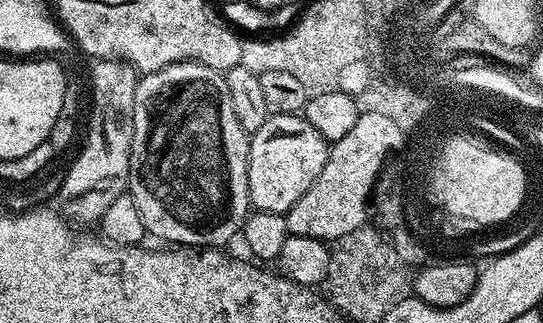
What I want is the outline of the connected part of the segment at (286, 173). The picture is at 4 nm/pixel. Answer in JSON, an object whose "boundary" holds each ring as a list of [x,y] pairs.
{"boundary":[[[300,114],[271,115],[266,120],[266,124],[262,124],[262,128],[258,128],[258,132],[254,132],[250,135],[248,144],[248,200],[253,211],[261,210],[262,212],[270,212],[271,214],[287,215],[288,209],[290,209],[318,180],[318,172],[322,172],[322,168],[326,168],[330,142],[329,139],[326,140],[324,137],[325,135],[318,128],[314,128],[314,124],[308,122],[307,117],[301,116]]]}

